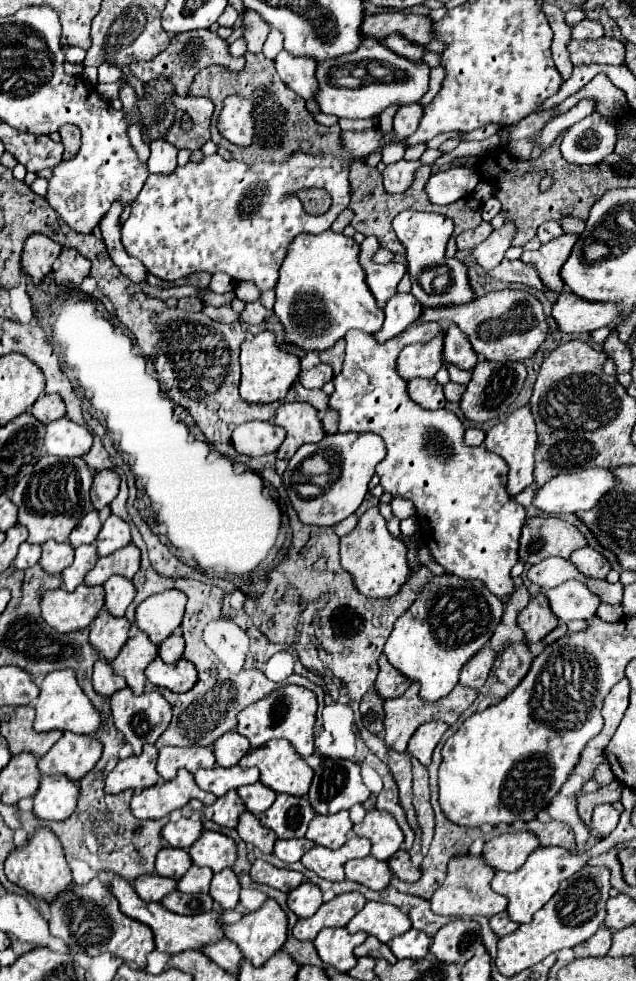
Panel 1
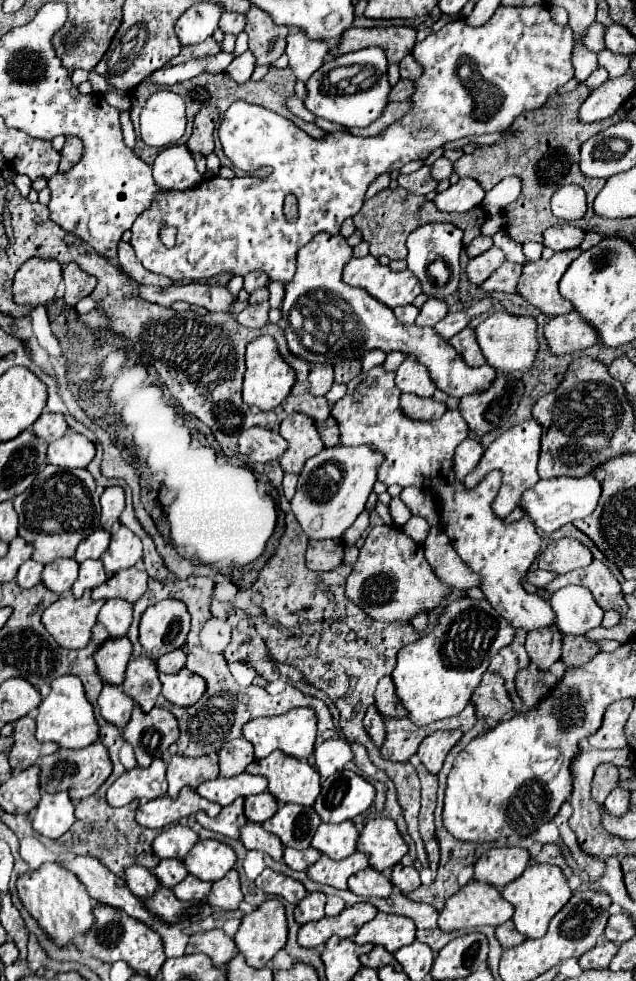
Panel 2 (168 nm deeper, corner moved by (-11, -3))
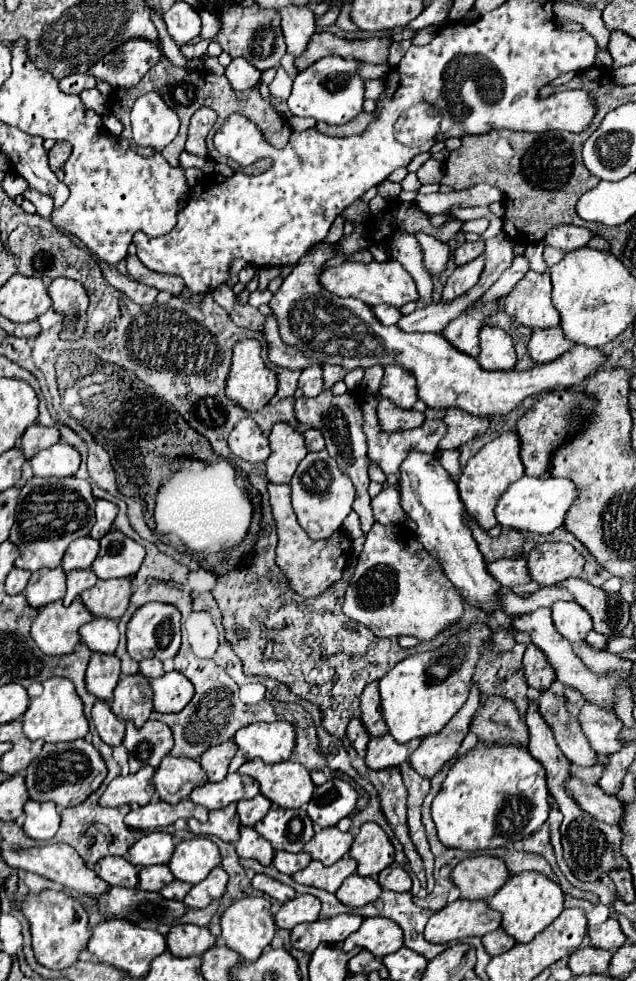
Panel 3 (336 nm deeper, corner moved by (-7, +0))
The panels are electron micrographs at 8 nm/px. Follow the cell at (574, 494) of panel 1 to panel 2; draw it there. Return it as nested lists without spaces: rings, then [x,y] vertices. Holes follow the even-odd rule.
[[[585,475],[579,479],[557,477],[557,479],[541,479],[535,487],[525,491],[519,505],[527,511],[527,515],[533,519],[533,523],[539,529],[543,529],[545,533],[551,533],[551,531],[563,527],[565,523],[591,515],[597,507],[599,495],[601,495],[601,483],[597,483],[597,479],[593,475]]]

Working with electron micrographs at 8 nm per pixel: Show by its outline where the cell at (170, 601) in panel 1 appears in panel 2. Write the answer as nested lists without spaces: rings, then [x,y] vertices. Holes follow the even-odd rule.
[[[163,599],[147,607],[139,623],[139,641],[143,653],[151,659],[175,651],[185,645],[191,629],[191,615],[185,603],[177,599]]]

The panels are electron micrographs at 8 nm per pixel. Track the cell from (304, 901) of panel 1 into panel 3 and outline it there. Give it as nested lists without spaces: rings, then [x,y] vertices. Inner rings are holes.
[[[301,894],[301,896],[295,896],[293,900],[281,904],[279,912],[275,914],[275,924],[277,924],[277,928],[291,930],[297,924],[315,922],[319,918],[319,910],[321,910],[321,902],[315,896]]]

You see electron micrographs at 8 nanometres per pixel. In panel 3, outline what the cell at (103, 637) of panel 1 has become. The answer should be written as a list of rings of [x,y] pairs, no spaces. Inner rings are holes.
[[[93,654],[85,676],[85,686],[97,700],[109,702],[113,698],[113,690],[119,682],[119,676],[121,676],[121,670],[119,670],[117,656]]]

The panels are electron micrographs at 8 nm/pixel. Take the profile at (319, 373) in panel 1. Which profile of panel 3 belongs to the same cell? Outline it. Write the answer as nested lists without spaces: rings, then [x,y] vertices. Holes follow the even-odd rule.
[[[309,366],[299,376],[299,392],[307,398],[317,396],[323,390],[323,372],[321,366]]]

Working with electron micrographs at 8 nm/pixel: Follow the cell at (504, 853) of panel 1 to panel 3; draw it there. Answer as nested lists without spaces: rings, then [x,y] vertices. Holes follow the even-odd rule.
[[[493,856],[465,858],[451,872],[451,880],[459,888],[461,898],[465,900],[491,898],[493,892],[497,892],[497,888],[505,884],[507,876],[509,872],[503,860]]]

